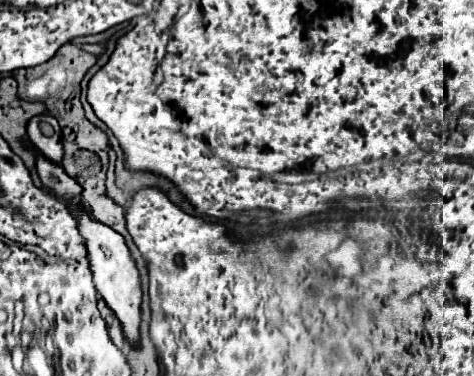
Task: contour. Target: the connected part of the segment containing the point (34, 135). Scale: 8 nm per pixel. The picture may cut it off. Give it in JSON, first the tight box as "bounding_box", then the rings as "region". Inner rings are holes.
{"bounding_box":[27,116,61,164],"region":[[[35,116],[27,126],[27,138],[33,148],[37,148],[41,154],[45,154],[45,158],[49,158],[49,162],[61,164],[61,128],[53,116]]]}

